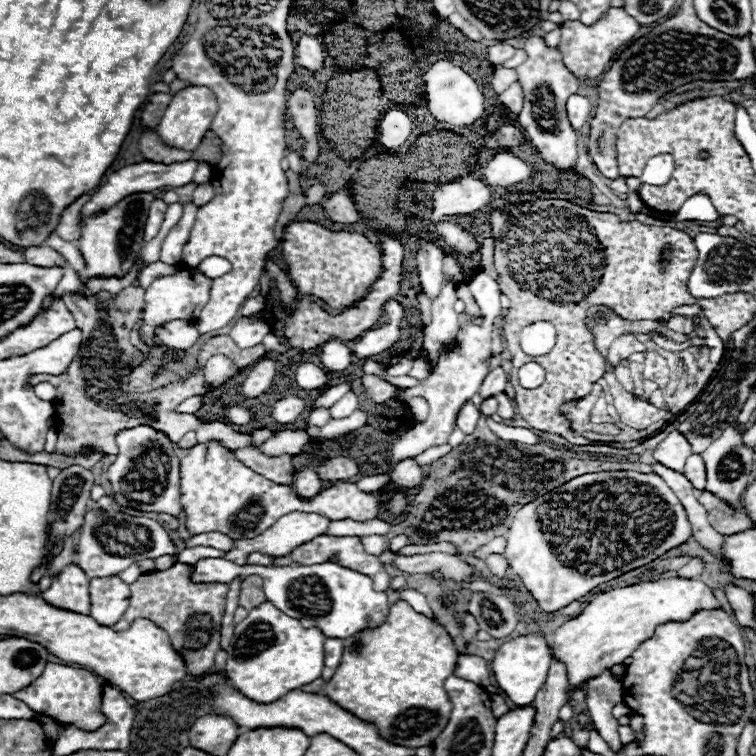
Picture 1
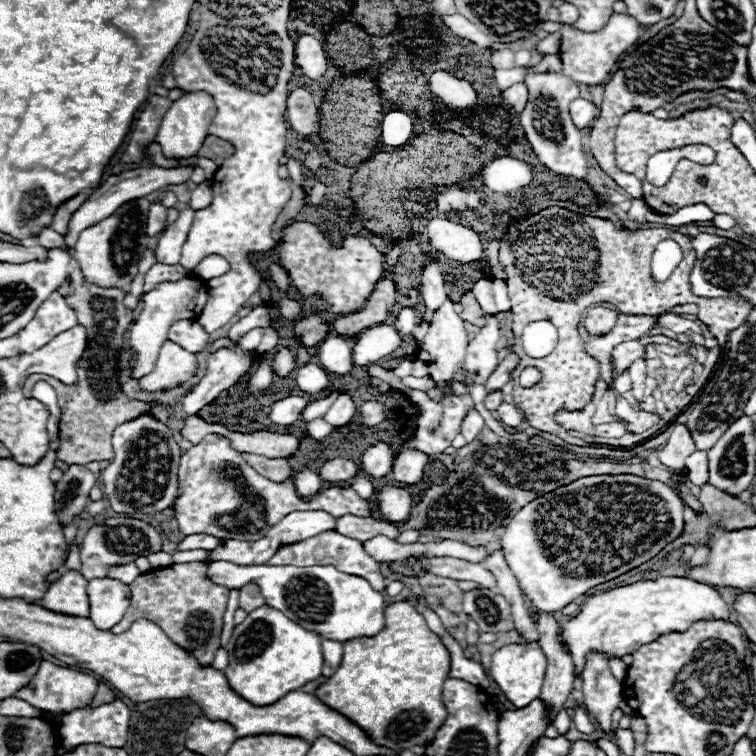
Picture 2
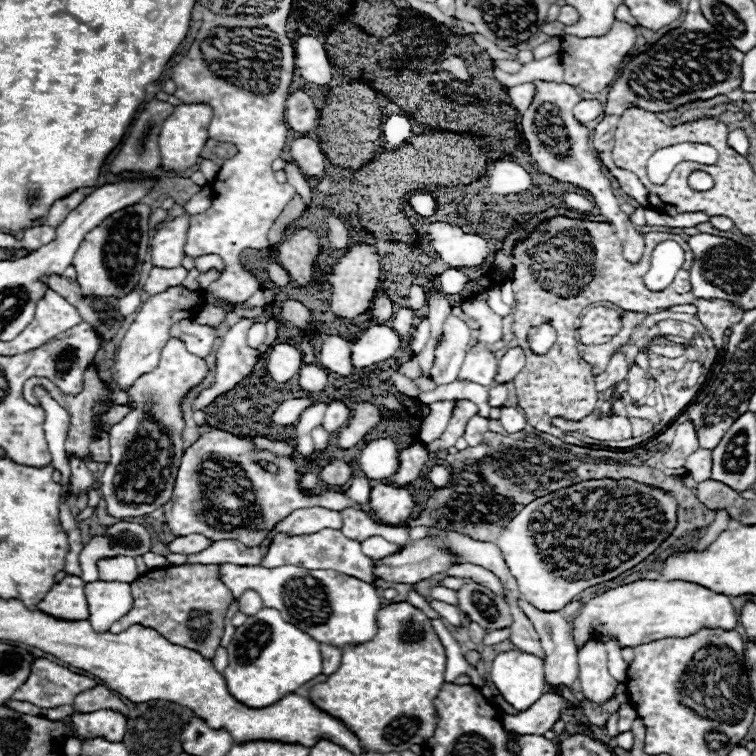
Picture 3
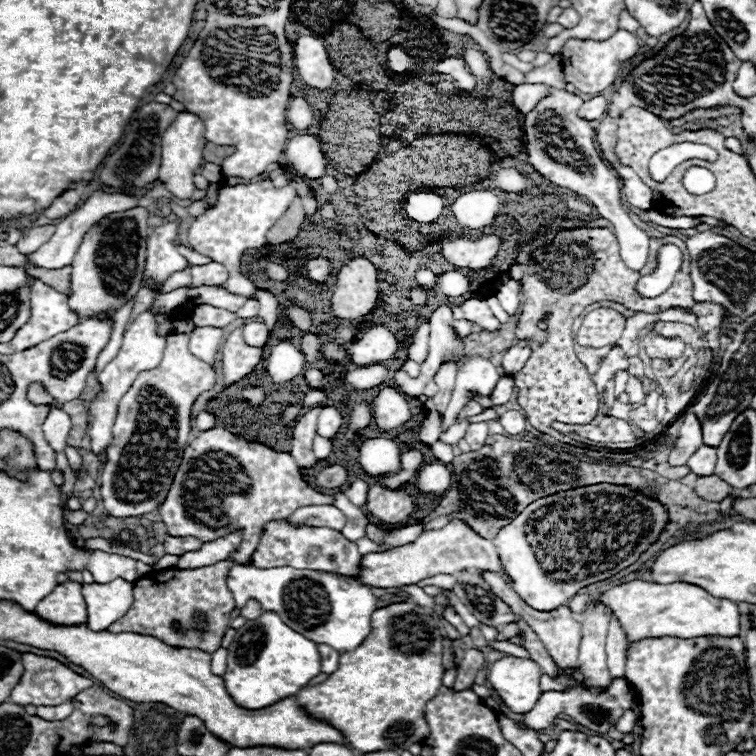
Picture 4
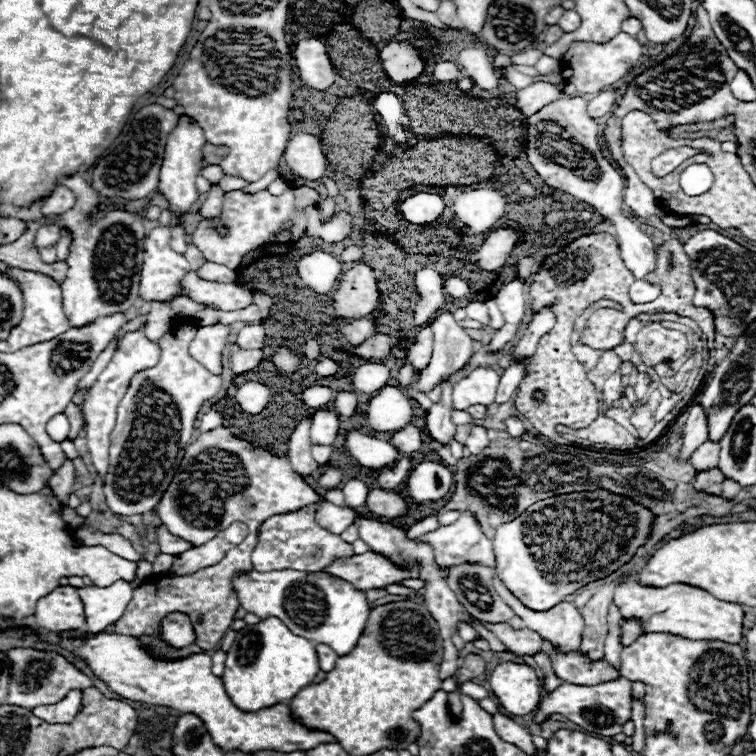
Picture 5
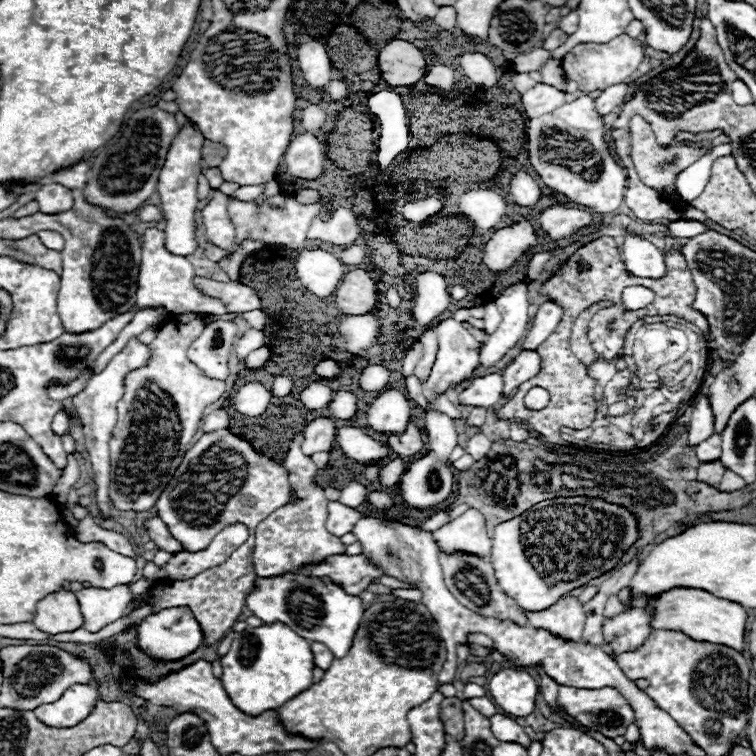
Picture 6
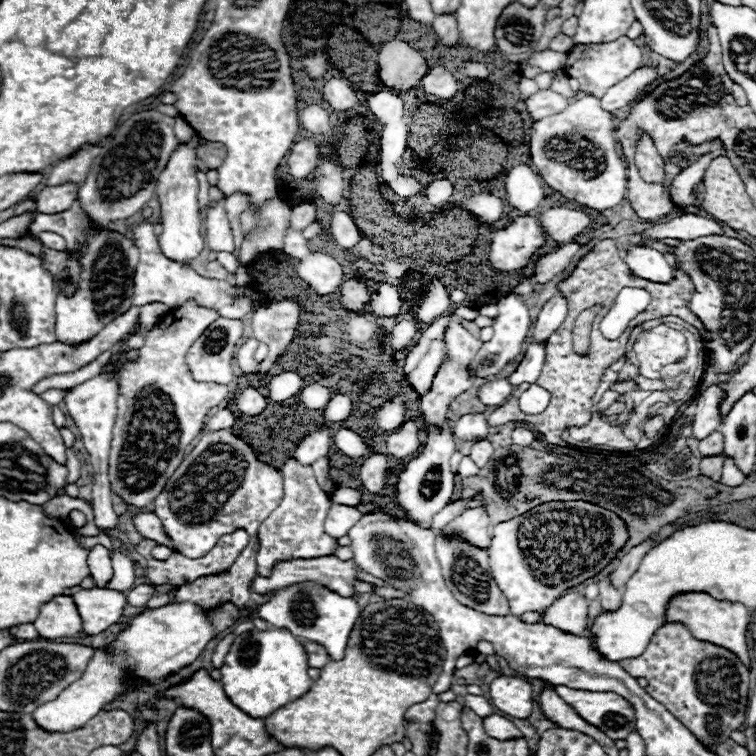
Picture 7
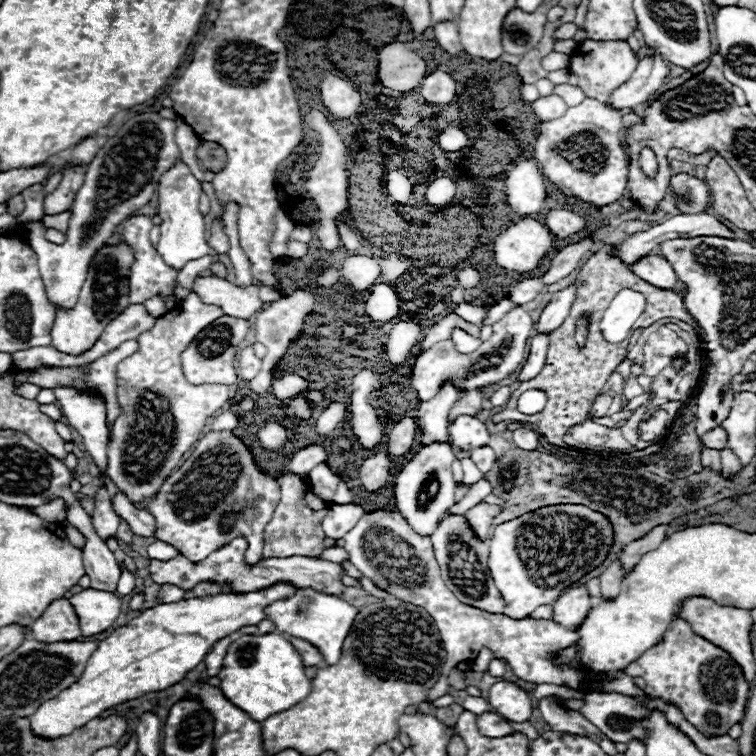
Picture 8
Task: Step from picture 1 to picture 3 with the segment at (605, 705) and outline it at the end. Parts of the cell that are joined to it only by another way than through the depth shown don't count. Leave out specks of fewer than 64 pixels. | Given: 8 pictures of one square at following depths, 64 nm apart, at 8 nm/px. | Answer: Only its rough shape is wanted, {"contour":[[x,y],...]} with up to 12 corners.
{"contour":[[590,640],[578,654],[586,700],[604,704],[618,682],[606,666],[602,642]]}

